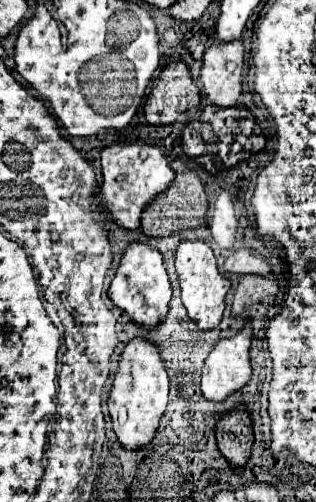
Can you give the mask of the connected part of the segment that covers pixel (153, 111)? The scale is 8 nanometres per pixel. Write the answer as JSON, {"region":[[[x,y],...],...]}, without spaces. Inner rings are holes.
{"region":[[[172,61],[146,97],[144,115],[150,125],[172,125],[180,113],[196,105],[200,105],[200,93],[190,77],[190,69],[182,61]]]}

